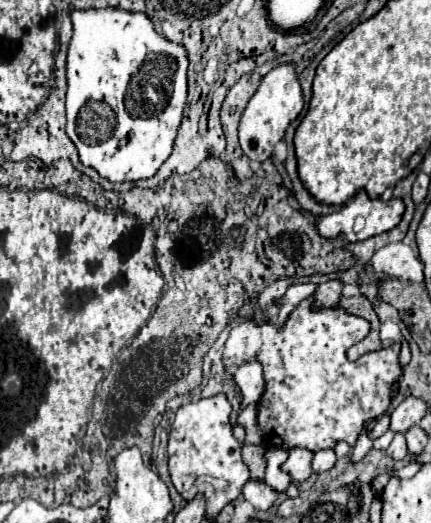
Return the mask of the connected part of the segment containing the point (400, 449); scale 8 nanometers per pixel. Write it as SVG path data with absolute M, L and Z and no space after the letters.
M396 434L396 436L394 436L394 440L392 440L392 444L388 446L386 454L392 456L394 460L402 460L402 458L408 454L408 446L406 446L404 434Z

